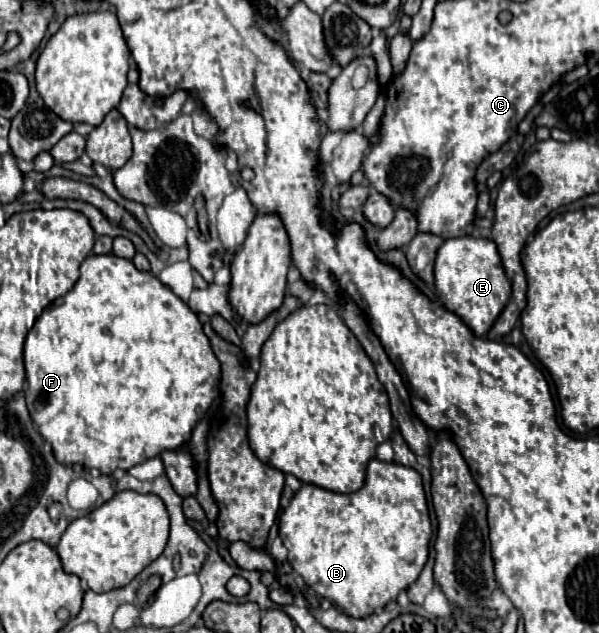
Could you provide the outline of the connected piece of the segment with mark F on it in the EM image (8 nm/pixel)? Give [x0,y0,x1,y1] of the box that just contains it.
[25,253,221,475]

